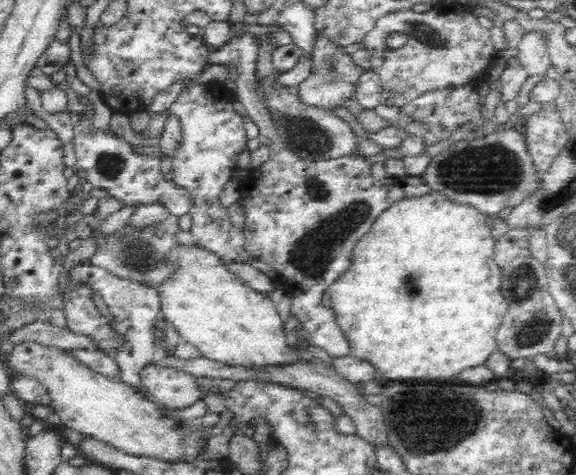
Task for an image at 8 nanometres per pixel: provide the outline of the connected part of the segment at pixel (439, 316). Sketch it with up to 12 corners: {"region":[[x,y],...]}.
{"region":[[426,187],[327,290],[386,380],[449,378],[509,311],[488,217]]}

